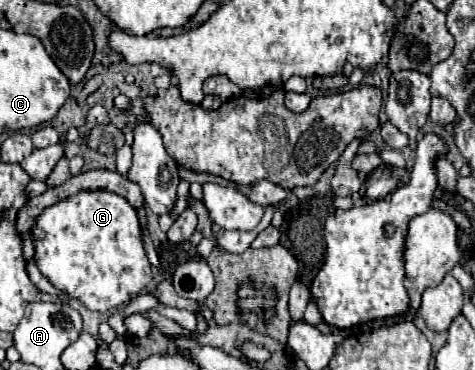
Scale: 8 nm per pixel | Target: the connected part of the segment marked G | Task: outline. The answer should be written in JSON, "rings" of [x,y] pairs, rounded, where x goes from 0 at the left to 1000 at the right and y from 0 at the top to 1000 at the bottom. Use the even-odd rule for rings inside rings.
{"rings":[[[175,514],[166,524],[141,530],[120,551],[95,562],[65,622],[74,659],[74,714],[86,741],[133,795],[166,811],[187,838],[221,843],[242,827],[267,822],[280,800],[288,800],[322,751],[318,714],[301,676],[297,611],[288,595],[284,562],[251,524],[225,514]]]}

